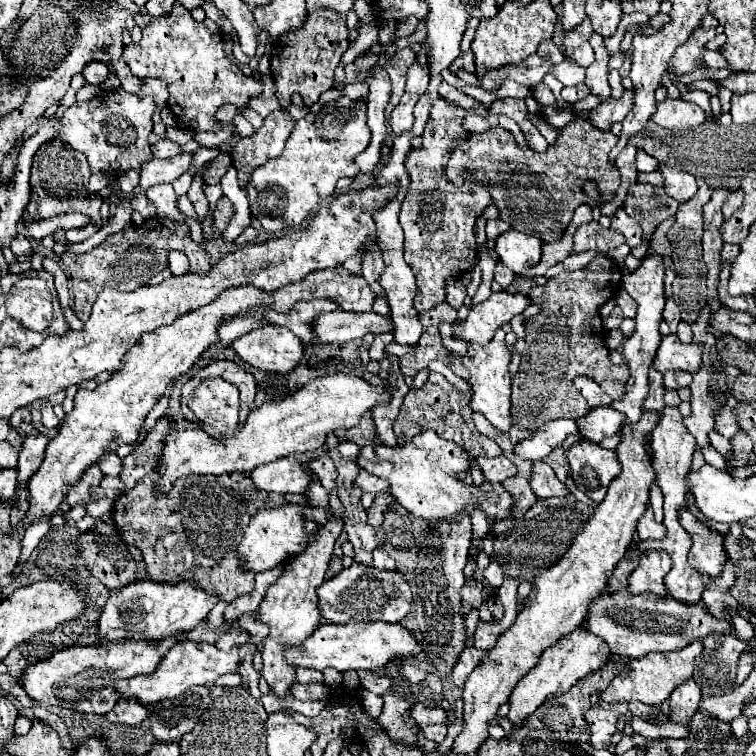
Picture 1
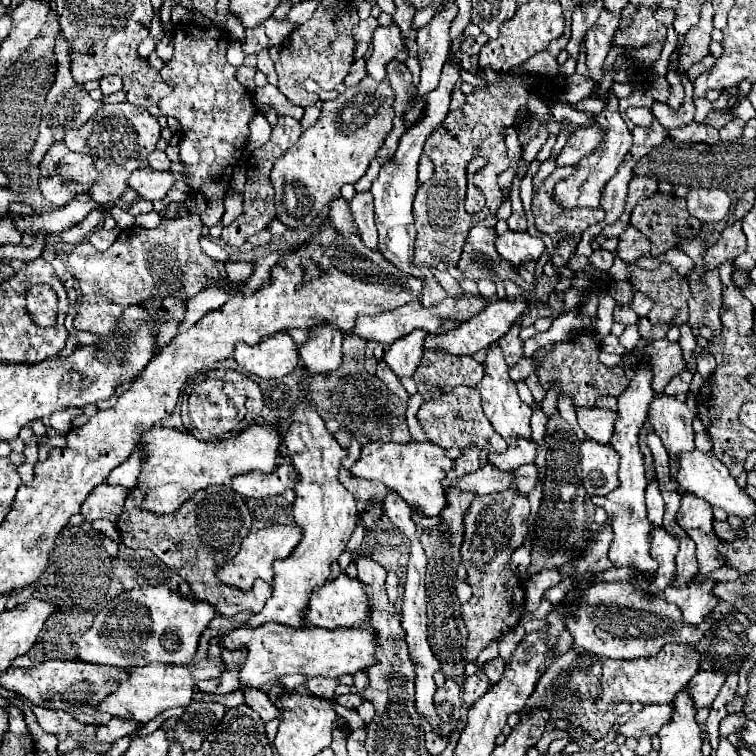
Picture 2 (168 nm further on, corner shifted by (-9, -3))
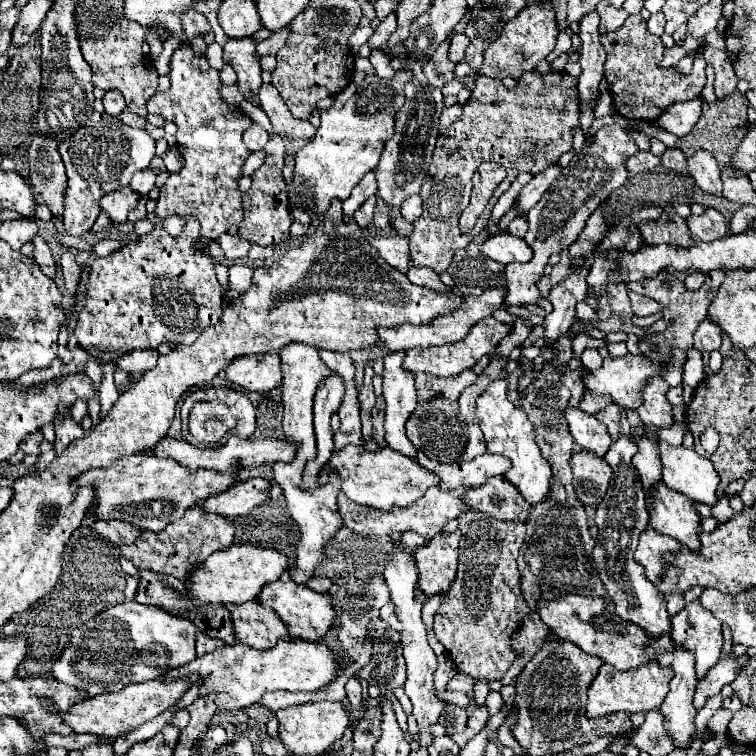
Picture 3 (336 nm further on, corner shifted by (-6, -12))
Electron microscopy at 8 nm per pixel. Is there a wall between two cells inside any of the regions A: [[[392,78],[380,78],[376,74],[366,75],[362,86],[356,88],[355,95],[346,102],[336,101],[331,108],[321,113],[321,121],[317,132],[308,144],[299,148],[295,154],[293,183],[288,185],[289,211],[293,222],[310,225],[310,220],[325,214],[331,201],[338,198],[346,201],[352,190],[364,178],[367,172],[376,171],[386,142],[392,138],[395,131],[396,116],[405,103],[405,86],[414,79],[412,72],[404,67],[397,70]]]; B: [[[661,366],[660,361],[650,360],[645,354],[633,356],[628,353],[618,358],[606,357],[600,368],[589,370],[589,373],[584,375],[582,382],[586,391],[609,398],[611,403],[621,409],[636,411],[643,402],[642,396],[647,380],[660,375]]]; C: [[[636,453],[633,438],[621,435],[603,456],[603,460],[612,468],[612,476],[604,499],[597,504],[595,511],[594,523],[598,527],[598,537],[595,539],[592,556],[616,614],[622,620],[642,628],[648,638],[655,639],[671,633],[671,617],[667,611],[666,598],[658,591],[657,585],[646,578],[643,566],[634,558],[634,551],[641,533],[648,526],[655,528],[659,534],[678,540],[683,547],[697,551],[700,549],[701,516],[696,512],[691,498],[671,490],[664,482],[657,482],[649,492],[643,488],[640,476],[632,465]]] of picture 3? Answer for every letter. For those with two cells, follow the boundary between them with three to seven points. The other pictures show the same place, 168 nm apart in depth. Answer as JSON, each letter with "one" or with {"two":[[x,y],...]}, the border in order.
{"A":"one","B":"one","C":{"two":[[648,492],[646,495],[646,508],[649,525]]}}

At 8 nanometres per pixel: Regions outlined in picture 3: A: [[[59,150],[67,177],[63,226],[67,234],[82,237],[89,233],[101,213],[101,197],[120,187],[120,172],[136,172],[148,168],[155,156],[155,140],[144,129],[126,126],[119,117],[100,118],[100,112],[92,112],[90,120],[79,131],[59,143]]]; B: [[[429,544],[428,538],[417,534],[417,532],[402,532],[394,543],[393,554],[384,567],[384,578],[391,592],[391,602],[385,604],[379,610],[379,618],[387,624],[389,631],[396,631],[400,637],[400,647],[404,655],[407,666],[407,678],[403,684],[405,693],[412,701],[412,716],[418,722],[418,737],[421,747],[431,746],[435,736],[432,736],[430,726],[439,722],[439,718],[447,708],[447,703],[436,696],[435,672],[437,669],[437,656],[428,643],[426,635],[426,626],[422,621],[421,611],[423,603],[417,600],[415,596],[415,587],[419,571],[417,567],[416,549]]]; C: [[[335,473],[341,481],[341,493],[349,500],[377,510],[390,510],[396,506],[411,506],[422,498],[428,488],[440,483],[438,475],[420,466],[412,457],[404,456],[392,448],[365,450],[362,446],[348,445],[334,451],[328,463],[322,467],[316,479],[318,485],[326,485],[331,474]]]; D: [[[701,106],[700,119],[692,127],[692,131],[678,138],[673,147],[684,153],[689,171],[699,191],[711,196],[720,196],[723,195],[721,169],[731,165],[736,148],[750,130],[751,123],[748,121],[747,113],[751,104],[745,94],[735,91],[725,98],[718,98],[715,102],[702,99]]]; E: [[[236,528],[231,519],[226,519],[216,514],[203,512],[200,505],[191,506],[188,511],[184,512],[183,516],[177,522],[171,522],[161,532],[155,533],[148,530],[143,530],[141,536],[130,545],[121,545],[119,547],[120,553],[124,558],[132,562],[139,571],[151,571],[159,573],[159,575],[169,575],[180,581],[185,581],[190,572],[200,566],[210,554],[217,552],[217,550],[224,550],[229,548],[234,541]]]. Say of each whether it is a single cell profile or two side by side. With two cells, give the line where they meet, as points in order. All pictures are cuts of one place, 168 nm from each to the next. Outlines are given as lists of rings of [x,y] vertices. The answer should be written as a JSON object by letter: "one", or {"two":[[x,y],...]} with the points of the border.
{"A":"one","B":{"two":[[391,600],[395,617],[400,623],[399,632]]},"C":"one","D":{"two":[[686,158],[700,149],[705,149],[721,168]]},"E":"one"}

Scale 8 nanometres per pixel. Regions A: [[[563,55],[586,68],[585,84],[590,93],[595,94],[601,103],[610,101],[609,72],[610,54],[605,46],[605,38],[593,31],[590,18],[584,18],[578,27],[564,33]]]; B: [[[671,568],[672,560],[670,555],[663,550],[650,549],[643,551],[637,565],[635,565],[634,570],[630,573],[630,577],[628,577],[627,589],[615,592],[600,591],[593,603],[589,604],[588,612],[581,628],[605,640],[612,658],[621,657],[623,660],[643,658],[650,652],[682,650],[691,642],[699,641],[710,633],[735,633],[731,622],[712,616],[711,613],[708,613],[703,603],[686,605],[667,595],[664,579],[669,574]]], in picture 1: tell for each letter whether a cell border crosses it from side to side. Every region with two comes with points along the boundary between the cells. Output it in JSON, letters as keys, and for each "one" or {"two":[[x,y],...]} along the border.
{"A":{"two":[[593,31],[589,35],[587,42],[593,49],[594,58],[586,68]]},"B":{"two":[[627,588],[631,593],[650,591],[656,595],[666,595]]}}

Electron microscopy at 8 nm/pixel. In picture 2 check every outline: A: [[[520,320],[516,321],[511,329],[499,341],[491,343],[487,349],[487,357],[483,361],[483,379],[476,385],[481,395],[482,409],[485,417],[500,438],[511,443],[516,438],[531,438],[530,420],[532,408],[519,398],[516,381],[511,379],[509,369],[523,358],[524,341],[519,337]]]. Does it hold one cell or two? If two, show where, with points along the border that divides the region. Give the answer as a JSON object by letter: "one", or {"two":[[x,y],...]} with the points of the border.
{"A":{"two":[[496,342],[501,349],[505,362],[510,367]]}}

